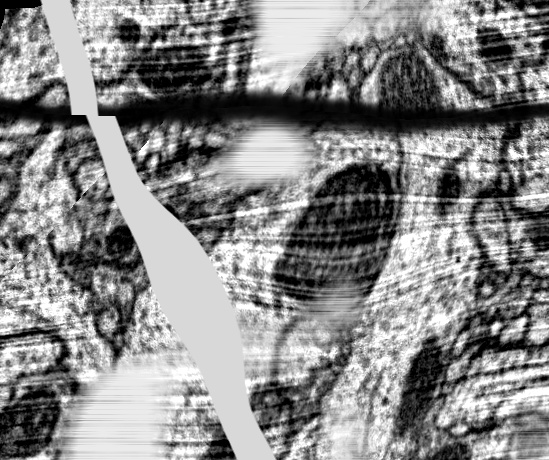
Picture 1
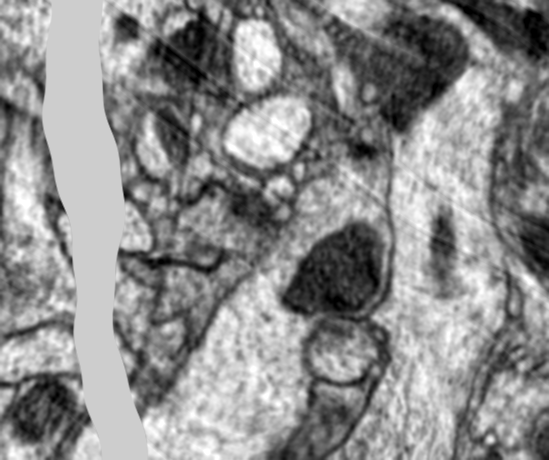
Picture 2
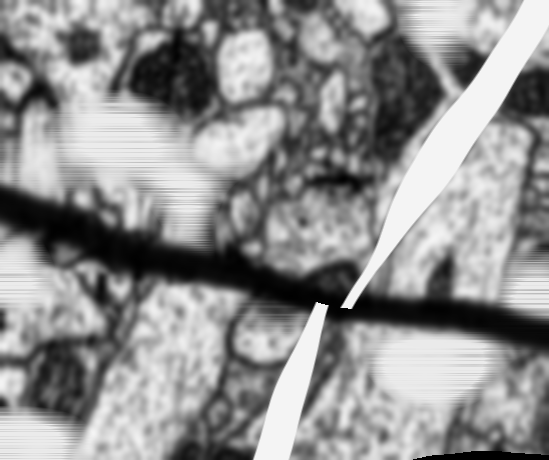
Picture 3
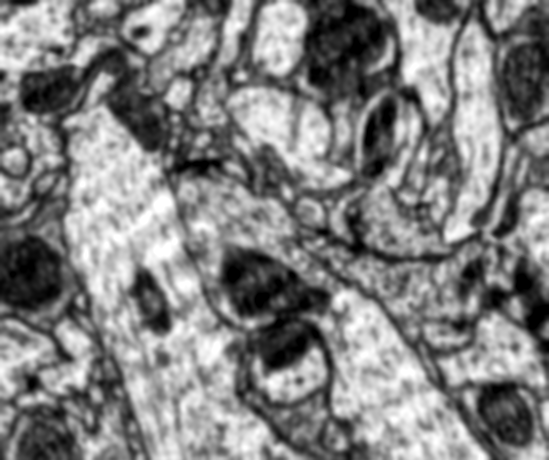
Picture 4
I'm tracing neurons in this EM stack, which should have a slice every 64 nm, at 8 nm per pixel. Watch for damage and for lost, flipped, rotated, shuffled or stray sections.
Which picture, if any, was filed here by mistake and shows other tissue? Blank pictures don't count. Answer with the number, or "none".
none

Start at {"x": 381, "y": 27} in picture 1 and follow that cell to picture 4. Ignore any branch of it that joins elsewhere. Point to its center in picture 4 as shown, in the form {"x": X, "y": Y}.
{"x": 104, "y": 9}

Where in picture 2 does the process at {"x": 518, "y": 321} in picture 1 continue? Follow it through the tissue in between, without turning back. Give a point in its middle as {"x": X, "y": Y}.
{"x": 525, "y": 365}

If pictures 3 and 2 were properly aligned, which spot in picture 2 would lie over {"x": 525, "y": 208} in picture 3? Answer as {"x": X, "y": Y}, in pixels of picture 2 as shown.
{"x": 496, "y": 181}

